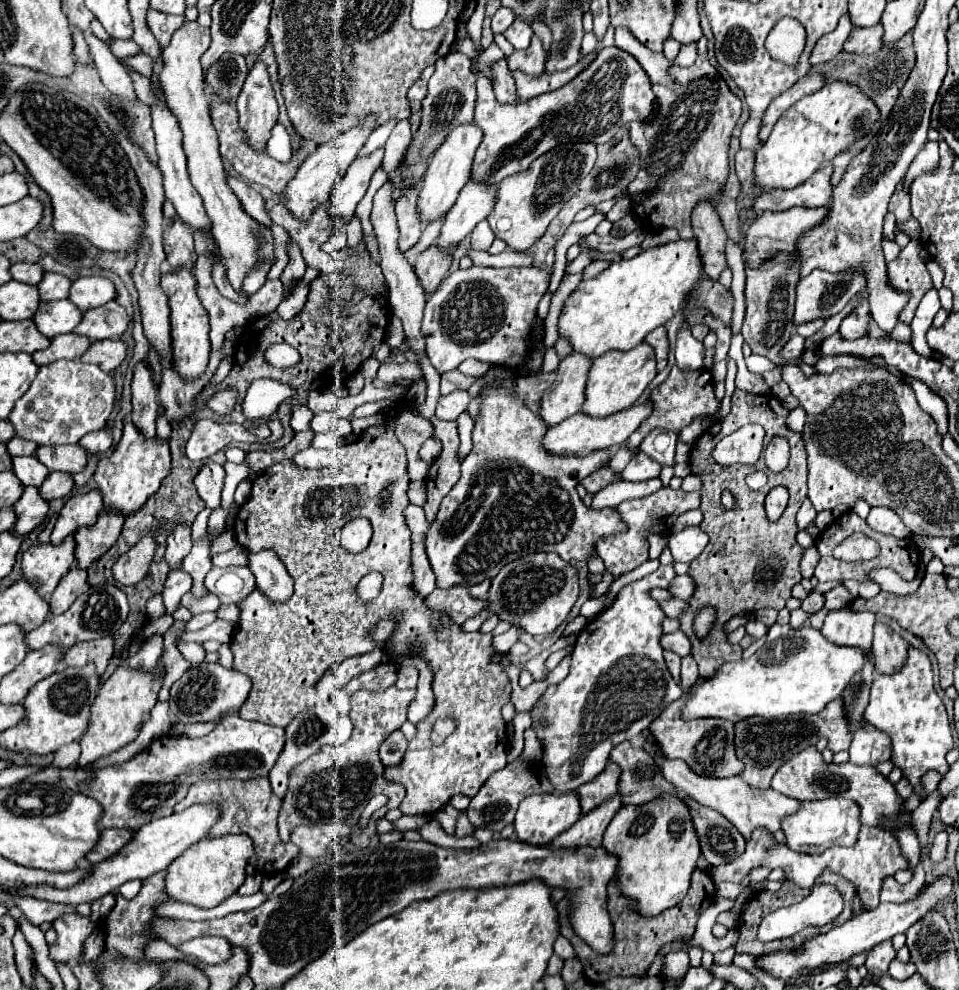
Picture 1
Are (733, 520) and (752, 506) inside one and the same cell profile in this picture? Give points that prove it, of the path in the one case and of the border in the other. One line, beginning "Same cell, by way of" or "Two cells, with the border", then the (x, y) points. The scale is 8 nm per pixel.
Same cell, by way of (738, 517)

